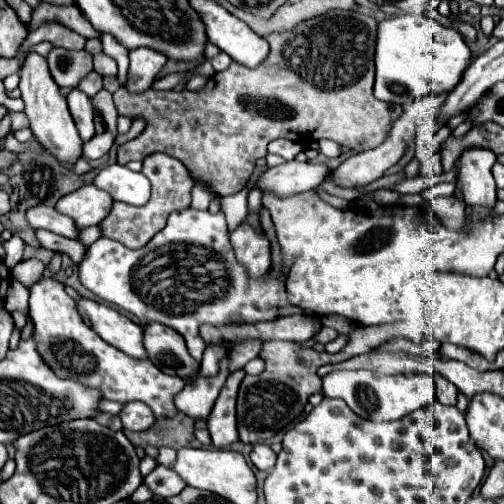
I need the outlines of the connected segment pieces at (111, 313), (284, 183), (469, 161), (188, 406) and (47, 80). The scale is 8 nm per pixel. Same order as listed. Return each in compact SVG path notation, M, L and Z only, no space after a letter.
M78 299L78 313L82 317L82 321L96 331L104 341L108 341L110 345L122 349L124 353L136 357L136 359L144 359L148 355L144 355L144 345L142 345L142 327L138 323L134 323L130 317L122 315L120 311L92 301L92 299Z
M282 163L266 169L258 187L260 191L272 191L278 197L288 197L302 191L314 191L330 175L330 171L332 169L324 163Z
M486 149L464 151L456 161L460 165L458 181L464 183L464 201L466 205L482 205L492 209L496 203L496 183L492 179L492 165L496 155Z
M228 357L222 359L220 373L216 377L204 379L202 375L198 375L194 383L186 383L186 387L178 395L174 395L176 407L194 419L206 419L226 377L228 377Z
M28 53L24 67L20 69L20 91L26 103L24 113L30 119L30 129L36 141L44 149L48 149L48 153L54 155L58 161L74 165L82 157L84 141L78 135L78 129L68 111L66 99L60 95L56 83L52 83L52 77L48 75L48 63L44 63L44 57L40 57L38 53Z

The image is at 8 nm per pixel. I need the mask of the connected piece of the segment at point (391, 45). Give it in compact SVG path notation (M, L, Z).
M398 15L378 23L374 95L388 103L408 103L426 93L454 89L470 65L470 49L462 35L426 15Z

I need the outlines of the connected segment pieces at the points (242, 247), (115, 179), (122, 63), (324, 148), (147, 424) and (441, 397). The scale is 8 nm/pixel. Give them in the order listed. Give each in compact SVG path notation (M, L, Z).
M242 223L238 229L230 233L230 241L234 245L234 253L244 263L252 277L260 277L270 269L272 263L272 247L266 231L258 231L248 223Z
M118 163L106 165L94 179L94 185L108 191L114 201L144 205L150 199L150 181L144 173L134 173Z
M103 34L101 41L105 54L110 55L114 59L117 59L117 56L119 55L119 72L124 74L126 84L129 69L129 51L124 46L122 46L111 34Z
M322 139L318 143L320 143L320 153L322 155L326 155L326 157L340 157L342 155L342 145L340 143L330 141L330 139Z
M140 401L126 403L124 411L120 413L120 419L124 423L124 429L130 429L130 431L148 431L156 423L152 409Z
M434 375L436 387L438 387L438 401L444 405L456 405L456 387L452 387L452 383L448 383L448 379L444 379L442 375Z

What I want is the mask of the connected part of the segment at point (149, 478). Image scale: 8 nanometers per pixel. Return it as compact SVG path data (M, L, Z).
M158 465L150 475L146 475L144 483L152 489L154 495L160 495L160 497L180 495L180 491L184 491L184 487L188 487L184 483L184 479L180 479L180 475L176 475L176 471L172 471L170 467L164 467L164 465Z

